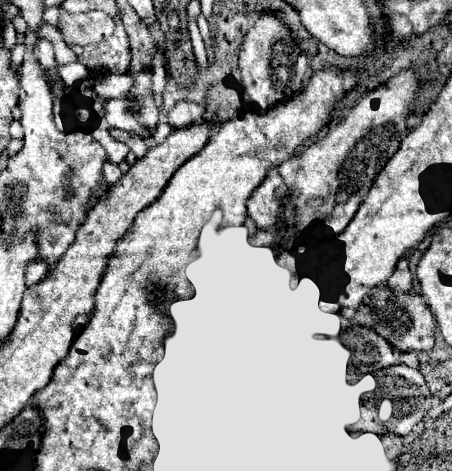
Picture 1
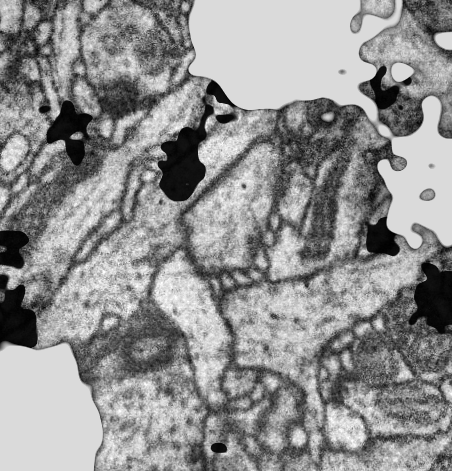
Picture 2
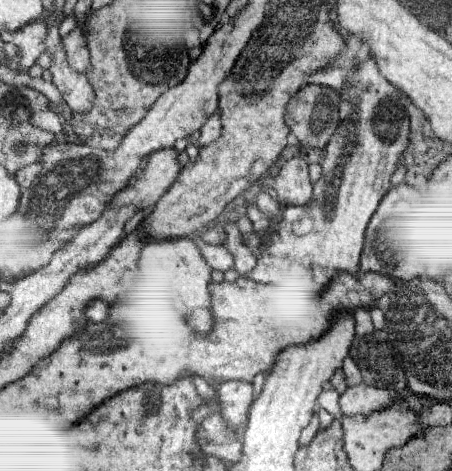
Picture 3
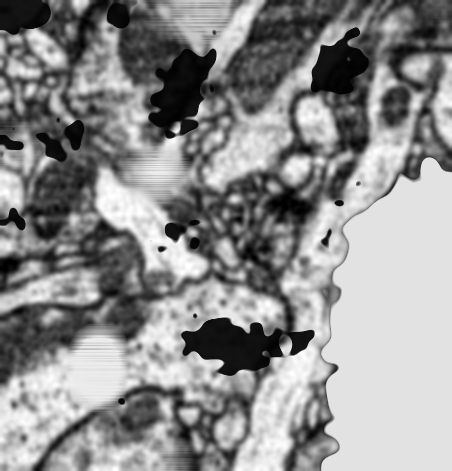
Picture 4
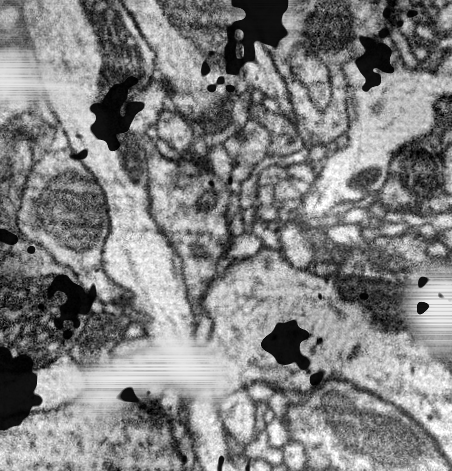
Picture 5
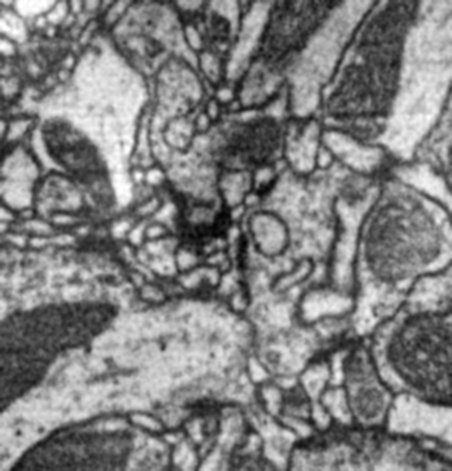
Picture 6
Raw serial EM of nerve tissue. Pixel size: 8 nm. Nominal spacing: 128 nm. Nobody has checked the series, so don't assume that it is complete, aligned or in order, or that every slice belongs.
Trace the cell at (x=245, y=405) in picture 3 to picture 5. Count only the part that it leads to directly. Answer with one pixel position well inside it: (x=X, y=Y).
(x=237, y=412)

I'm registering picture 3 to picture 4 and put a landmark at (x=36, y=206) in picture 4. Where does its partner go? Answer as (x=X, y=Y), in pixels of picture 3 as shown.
(x=36, y=206)

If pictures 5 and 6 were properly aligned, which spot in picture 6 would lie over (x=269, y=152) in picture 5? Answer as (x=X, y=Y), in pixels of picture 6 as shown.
(x=204, y=177)

